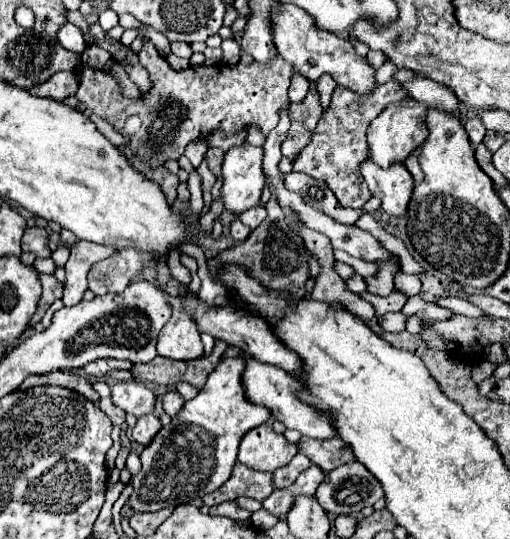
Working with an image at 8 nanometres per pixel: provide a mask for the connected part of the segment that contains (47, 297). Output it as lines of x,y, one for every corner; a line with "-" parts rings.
40,274
40,282
42,282
42,296
38,300
38,308
36,308
36,314
32,316
30,320
30,328
36,326
46,310
46,306
50,306
52,302
60,300
62,298
62,284
54,278
54,276
46,276
46,274

